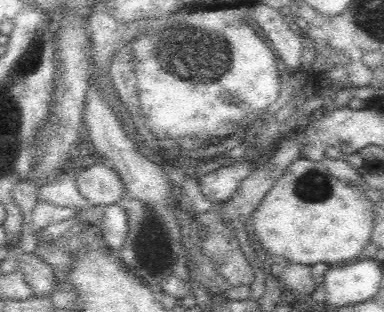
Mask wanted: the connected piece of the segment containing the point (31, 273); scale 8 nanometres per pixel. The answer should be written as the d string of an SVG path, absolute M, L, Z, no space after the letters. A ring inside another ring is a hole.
M22 254L16 270L24 274L26 284L32 288L34 296L52 296L52 292L58 290L52 266L34 254Z

